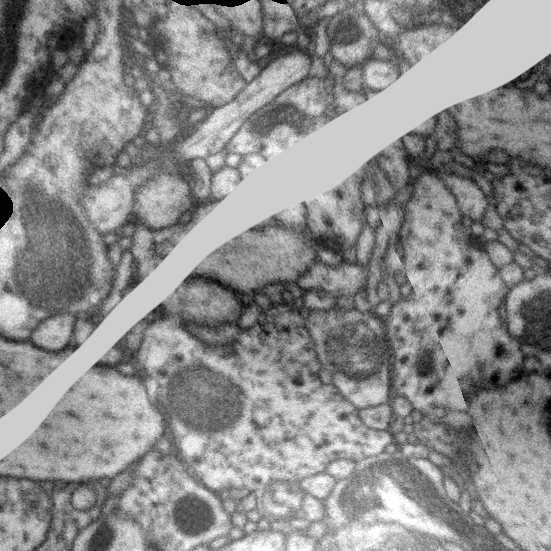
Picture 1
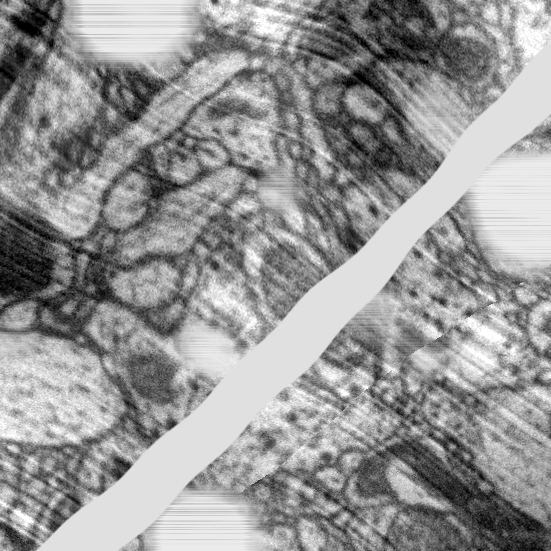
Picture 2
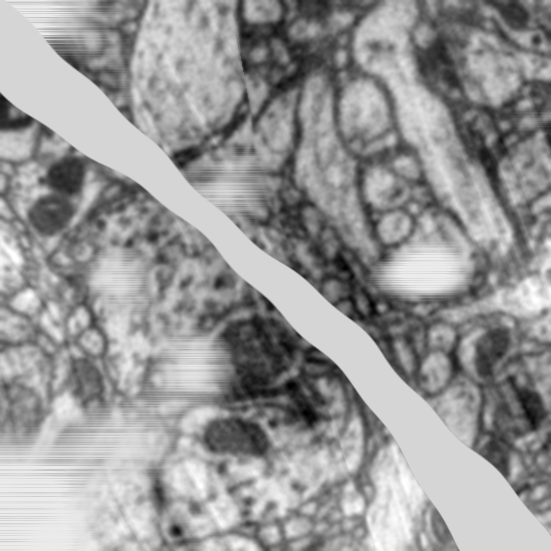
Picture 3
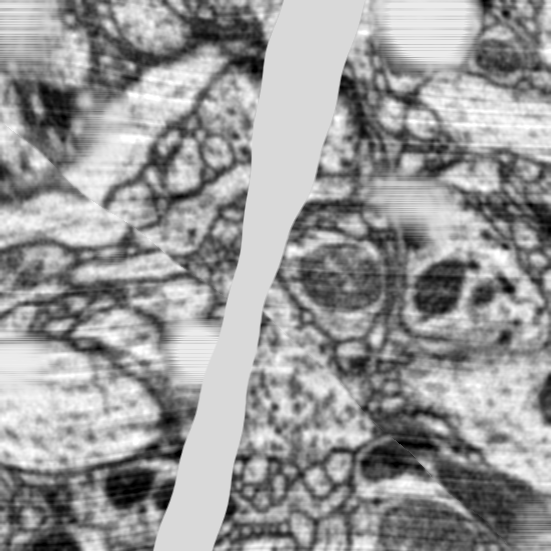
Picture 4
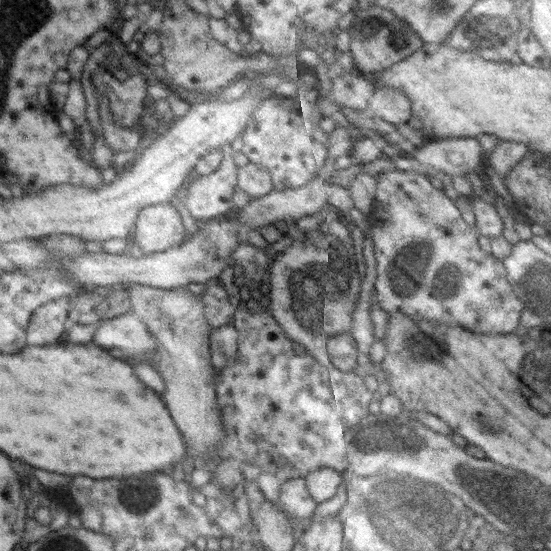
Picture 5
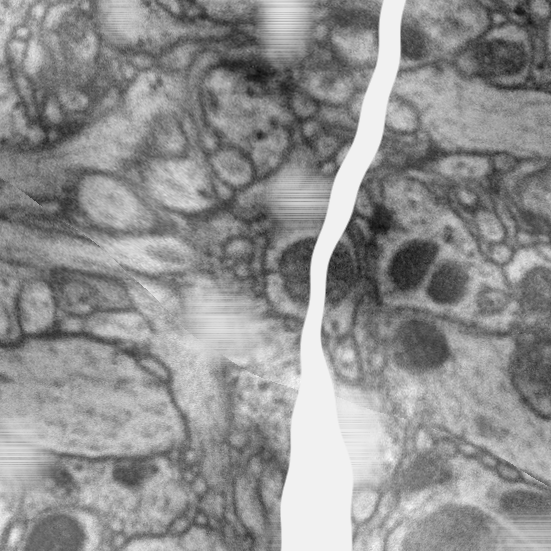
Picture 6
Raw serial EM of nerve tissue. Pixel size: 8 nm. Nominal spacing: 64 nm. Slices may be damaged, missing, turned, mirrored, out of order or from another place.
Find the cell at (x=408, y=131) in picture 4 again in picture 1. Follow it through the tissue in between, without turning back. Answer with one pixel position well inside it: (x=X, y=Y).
(x=378, y=76)

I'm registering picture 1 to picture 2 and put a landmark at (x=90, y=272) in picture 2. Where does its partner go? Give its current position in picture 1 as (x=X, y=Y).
(x=122, y=271)

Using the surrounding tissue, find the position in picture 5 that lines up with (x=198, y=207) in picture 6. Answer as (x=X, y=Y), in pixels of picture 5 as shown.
(x=215, y=211)

